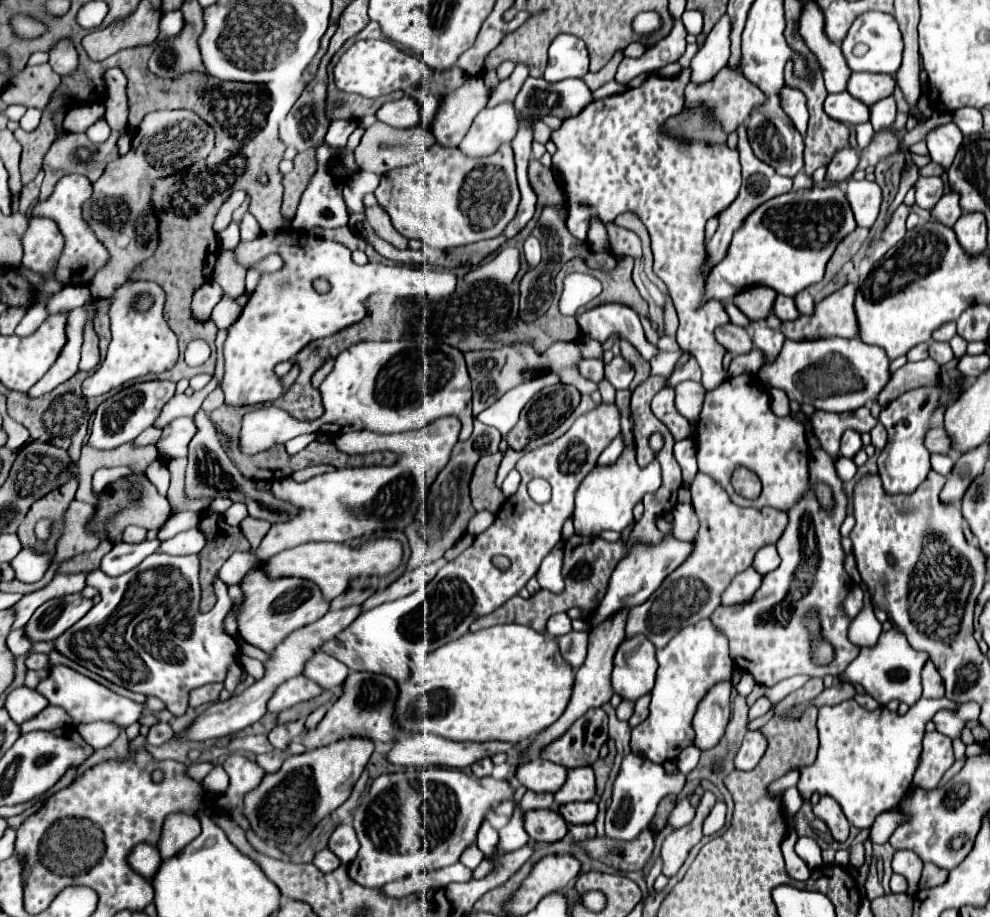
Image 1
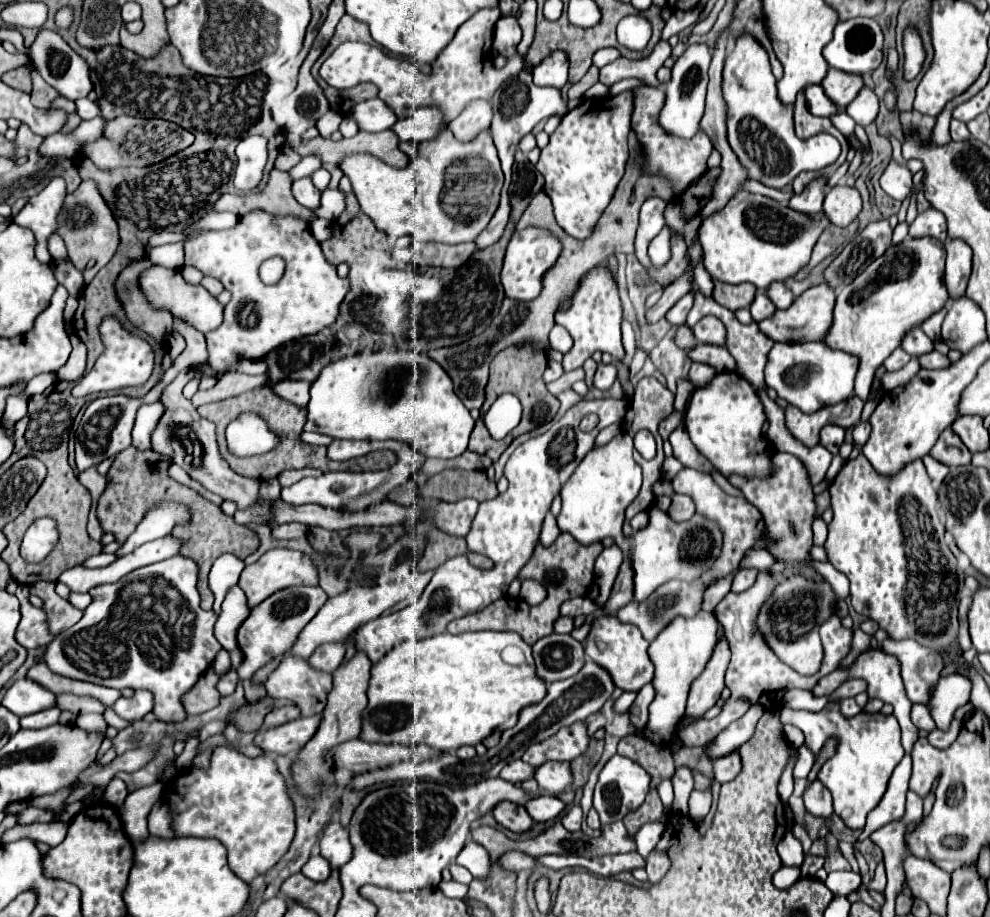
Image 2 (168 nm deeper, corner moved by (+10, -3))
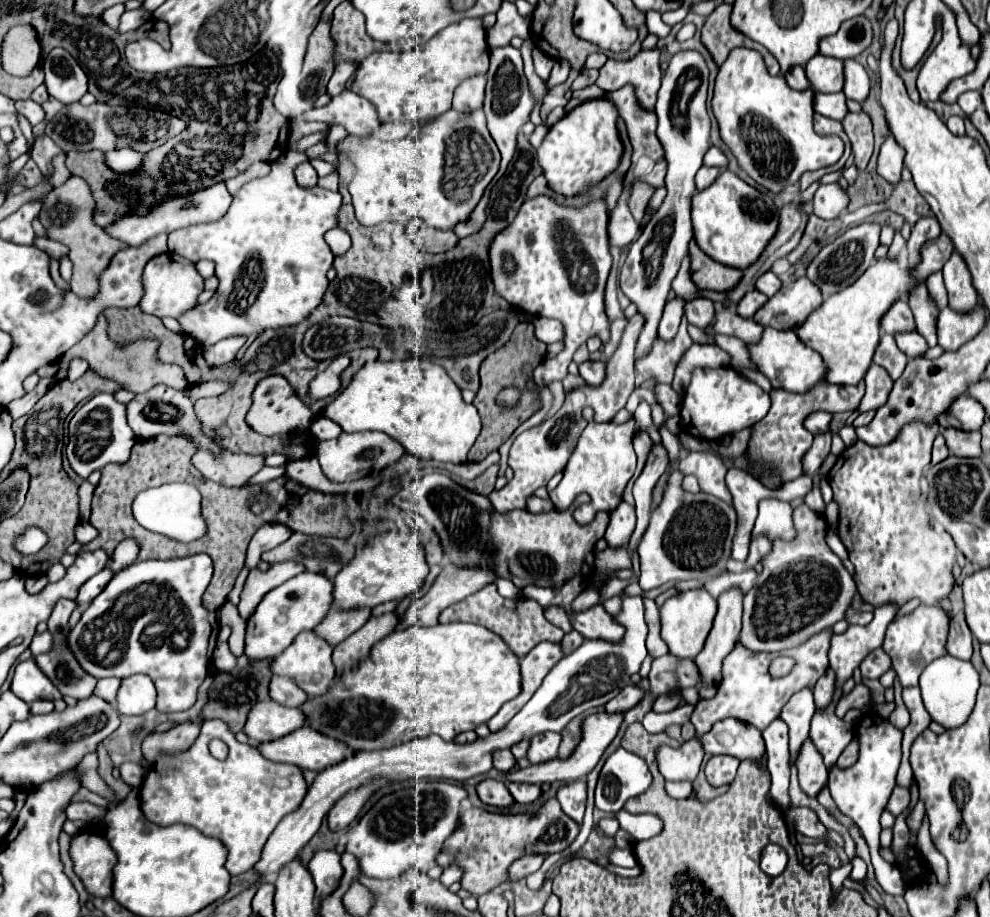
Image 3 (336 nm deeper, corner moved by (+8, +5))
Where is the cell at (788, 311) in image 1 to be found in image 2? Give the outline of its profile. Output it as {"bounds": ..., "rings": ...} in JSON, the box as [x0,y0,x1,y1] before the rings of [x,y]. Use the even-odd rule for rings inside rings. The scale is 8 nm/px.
{"bounds":[750,290,774,322],"rings":[[[758,290],[756,292],[756,298],[754,298],[754,302],[750,304],[750,314],[752,314],[752,318],[754,318],[754,322],[760,322],[760,320],[764,320],[764,318],[768,318],[768,316],[772,316],[774,314],[774,304],[770,302],[770,298],[762,292],[762,290]]]}

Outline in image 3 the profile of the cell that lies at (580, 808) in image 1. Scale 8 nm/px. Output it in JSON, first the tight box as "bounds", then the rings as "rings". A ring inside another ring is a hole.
{"bounds":[508,784,542,804],"rings":[[[508,784],[508,790],[512,792],[514,800],[520,804],[532,804],[542,796],[540,786],[534,784]]]}

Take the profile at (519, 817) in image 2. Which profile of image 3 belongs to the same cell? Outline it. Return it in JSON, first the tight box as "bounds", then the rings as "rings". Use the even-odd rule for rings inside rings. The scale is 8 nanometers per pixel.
{"bounds":[478,780,514,808],"rings":[[[484,780],[478,786],[478,796],[484,804],[496,806],[496,808],[510,808],[514,804],[512,794],[508,792],[506,784],[500,780]]]}

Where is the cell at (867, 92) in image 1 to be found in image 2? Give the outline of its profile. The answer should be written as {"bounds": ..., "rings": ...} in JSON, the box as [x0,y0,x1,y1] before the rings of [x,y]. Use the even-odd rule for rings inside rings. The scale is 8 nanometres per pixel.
{"bounds":[820,68,864,108],"rings":[[[828,68],[820,86],[824,88],[826,96],[838,108],[846,108],[846,104],[850,104],[850,100],[854,100],[854,96],[858,94],[858,88],[862,88],[864,82],[858,74],[848,74],[848,72],[840,72],[836,68]]]}

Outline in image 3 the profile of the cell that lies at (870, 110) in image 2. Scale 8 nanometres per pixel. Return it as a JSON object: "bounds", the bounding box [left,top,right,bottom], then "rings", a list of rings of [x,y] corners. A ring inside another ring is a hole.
{"bounds":[844,60,870,102],"rings":[[[846,60],[844,62],[844,94],[848,100],[854,102],[864,102],[870,94],[870,78],[866,74],[866,68],[860,66],[856,60]]]}

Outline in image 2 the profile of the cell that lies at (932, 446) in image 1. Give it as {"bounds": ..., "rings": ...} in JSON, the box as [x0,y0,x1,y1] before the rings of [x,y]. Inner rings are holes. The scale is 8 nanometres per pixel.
{"bounds":[930,428,972,466],"rings":[[[946,428],[938,442],[934,444],[934,448],[930,450],[930,454],[946,464],[946,466],[962,466],[962,464],[970,464],[972,460],[972,452],[962,444],[962,440],[958,440],[958,436],[954,436],[954,432],[950,432],[950,428]]]}

